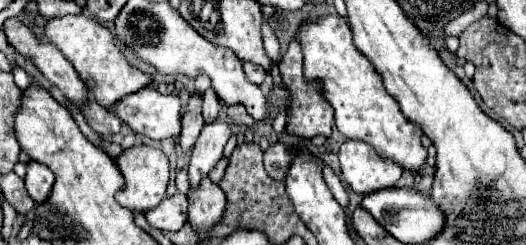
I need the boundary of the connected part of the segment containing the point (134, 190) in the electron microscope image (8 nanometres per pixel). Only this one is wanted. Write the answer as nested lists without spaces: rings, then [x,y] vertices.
[[[132,146],[112,158],[124,176],[124,190],[118,192],[118,202],[132,212],[148,212],[160,204],[168,186],[168,158],[164,152],[150,146]]]

